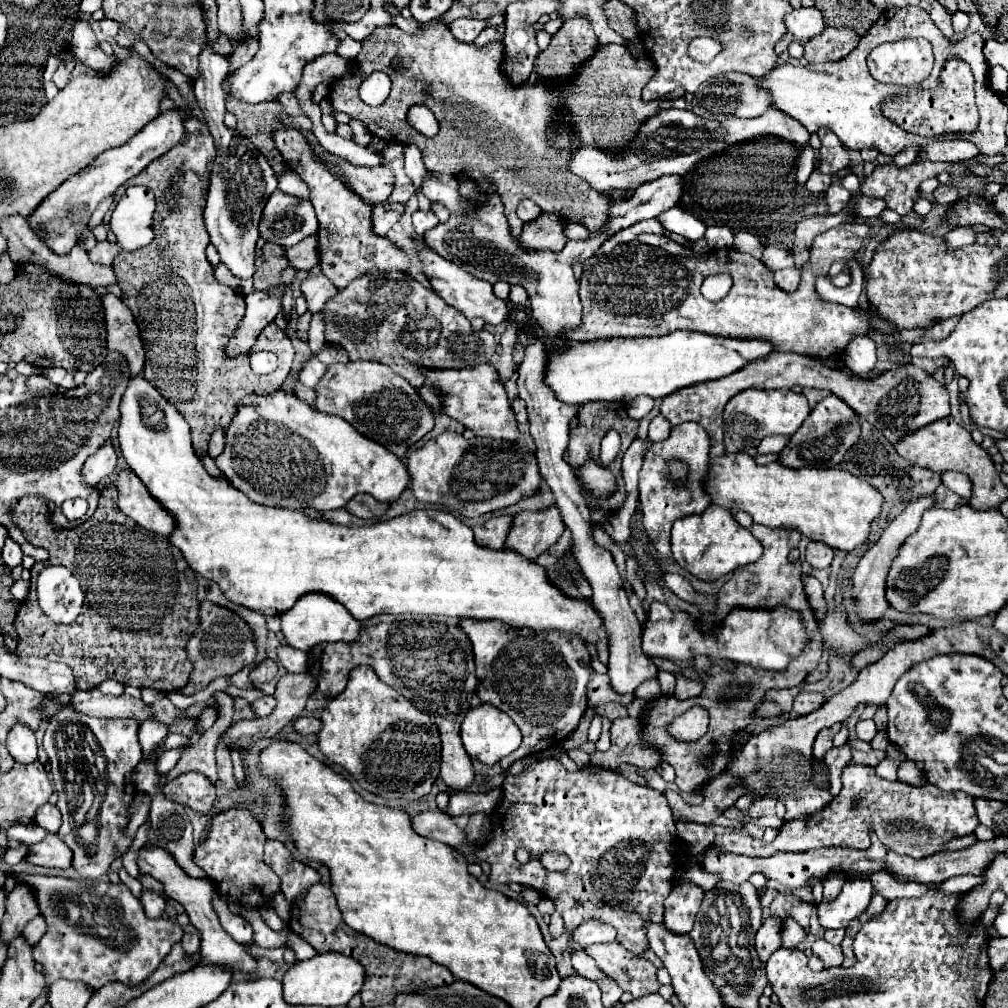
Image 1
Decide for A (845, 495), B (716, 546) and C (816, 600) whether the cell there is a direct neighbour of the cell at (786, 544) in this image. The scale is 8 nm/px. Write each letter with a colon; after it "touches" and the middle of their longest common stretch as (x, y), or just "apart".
A: touches (779, 527)
B: touches (756, 559)
C: touches (806, 598)

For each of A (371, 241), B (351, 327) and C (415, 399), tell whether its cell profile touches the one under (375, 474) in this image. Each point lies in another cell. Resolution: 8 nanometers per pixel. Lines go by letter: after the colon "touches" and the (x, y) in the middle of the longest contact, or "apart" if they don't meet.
A: apart
B: apart
C: touches (359, 432)

